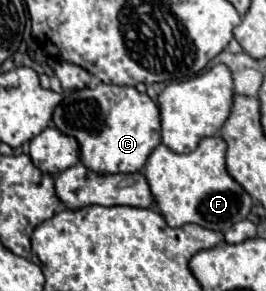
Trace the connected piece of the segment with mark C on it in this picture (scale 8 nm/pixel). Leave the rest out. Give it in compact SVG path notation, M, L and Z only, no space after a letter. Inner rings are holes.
M98 84L96 90L70 92L52 114L52 124L66 136L78 140L78 156L96 174L140 172L150 152L160 144L158 106L136 88Z

